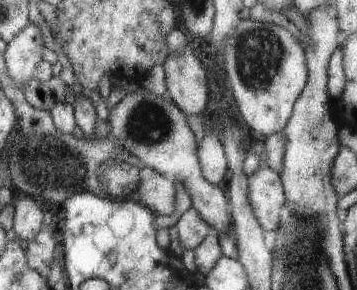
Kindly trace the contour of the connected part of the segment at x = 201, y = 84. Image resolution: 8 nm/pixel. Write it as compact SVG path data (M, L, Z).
M189 48L171 53L162 64L166 72L167 96L185 113L201 115L209 100L207 68Z

